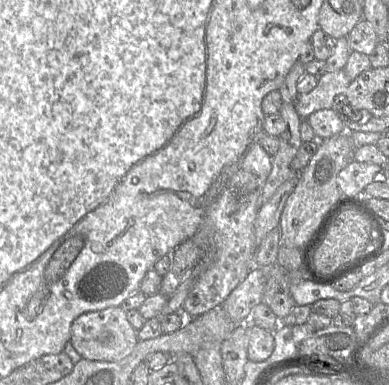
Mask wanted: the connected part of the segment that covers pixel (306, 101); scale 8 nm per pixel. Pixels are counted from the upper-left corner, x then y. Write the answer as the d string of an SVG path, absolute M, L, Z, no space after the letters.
M344 70L326 71L319 76L318 85L313 90L299 94L294 103L297 113L307 119L318 110L333 108L335 97L344 93L351 81Z

